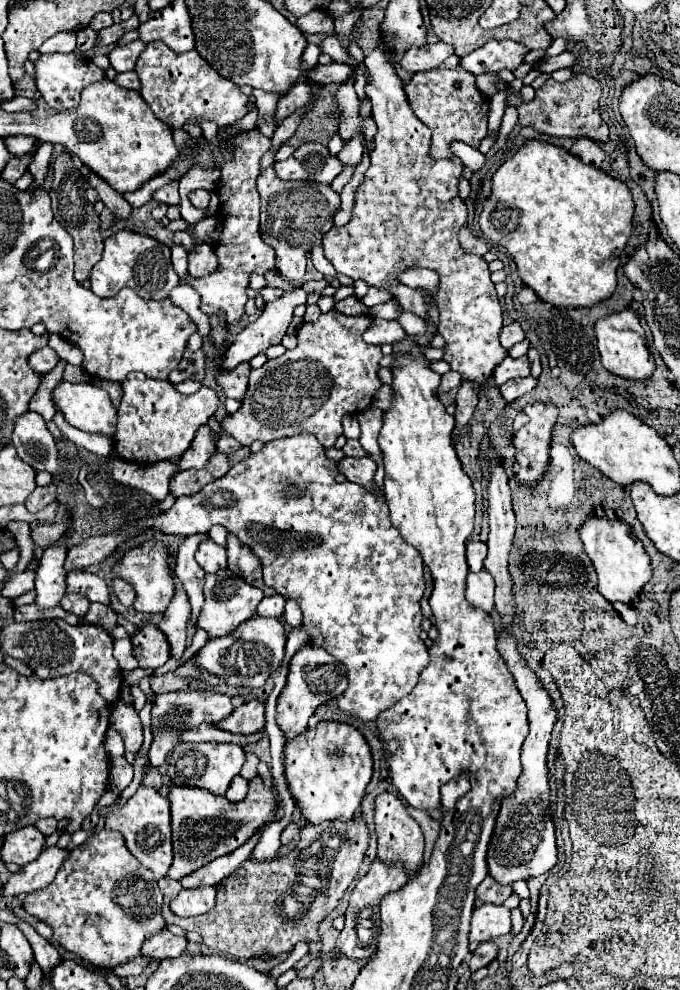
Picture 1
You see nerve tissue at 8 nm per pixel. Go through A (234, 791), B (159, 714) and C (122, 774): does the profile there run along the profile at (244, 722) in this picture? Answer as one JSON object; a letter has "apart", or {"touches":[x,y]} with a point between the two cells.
{"A":"apart","B":{"touches":[226,716]},"C":"apart"}

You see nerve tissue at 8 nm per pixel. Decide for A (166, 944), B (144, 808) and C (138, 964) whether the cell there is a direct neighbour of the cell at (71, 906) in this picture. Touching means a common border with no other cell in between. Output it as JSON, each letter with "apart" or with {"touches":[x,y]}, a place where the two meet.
{"A":{"touches":[148,937]},"B":{"touches":[132,853]},"C":{"touches":[125,961]}}

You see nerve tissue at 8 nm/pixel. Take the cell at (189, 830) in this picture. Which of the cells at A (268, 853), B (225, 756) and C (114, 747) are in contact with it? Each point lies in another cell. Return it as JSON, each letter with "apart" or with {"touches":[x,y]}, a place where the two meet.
{"A":{"touches":[264,826]},"B":{"touches":[198,787]},"C":"apart"}

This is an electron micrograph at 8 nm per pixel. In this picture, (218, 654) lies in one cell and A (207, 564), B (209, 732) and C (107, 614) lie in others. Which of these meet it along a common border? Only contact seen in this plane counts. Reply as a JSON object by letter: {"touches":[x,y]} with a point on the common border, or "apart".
{"A":"apart","B":"apart","C":"apart"}

